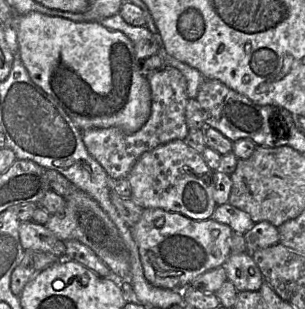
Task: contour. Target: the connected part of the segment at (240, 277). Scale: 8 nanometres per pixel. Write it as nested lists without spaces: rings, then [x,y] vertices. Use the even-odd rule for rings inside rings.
[[[231,252],[222,267],[238,292],[259,291],[264,282],[258,265],[248,252]]]

